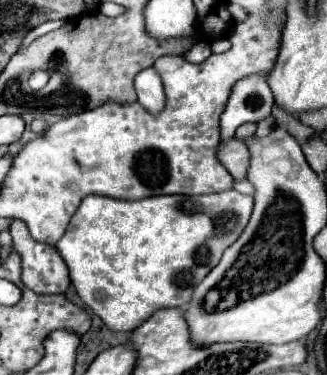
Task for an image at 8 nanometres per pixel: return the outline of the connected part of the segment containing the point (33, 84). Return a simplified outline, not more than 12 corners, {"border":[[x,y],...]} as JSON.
{"border":[[35,71],[28,80],[34,92],[42,89],[51,71]]}

